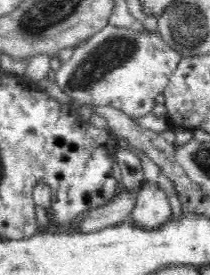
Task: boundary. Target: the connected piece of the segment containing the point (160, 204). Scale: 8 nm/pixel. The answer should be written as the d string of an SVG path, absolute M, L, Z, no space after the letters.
M144 180L136 195L135 207L129 217L142 229L156 229L172 217L172 208L164 188Z

